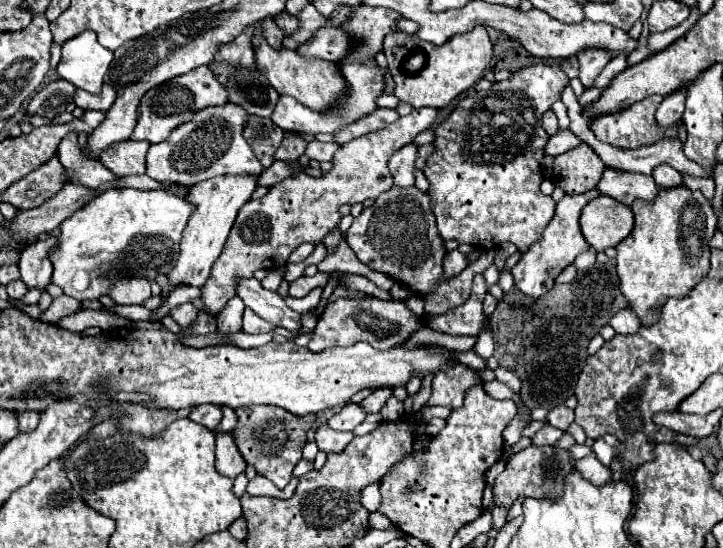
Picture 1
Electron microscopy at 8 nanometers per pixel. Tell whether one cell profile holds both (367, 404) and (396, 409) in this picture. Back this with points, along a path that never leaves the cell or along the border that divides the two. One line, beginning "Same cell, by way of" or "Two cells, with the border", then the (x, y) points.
Two cells, with the border (381, 413), (381, 409), (384, 407), (384, 404), (388, 401), (388, 398), (393, 397)

